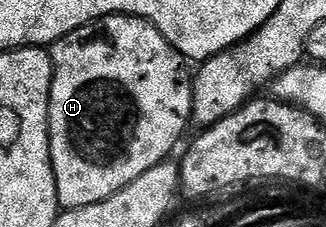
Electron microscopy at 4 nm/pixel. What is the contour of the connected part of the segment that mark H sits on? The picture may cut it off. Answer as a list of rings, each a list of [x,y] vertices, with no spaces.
[[[105,16],[103,20],[96,20],[93,24],[82,26],[70,34],[66,34],[61,40],[57,40],[55,44],[51,45],[50,55],[52,58],[52,89],[50,90],[50,110],[48,111],[48,137],[50,138],[52,169],[61,209],[85,208],[94,206],[103,200],[109,200],[118,190],[130,186],[130,182],[134,182],[134,178],[146,174],[146,170],[165,163],[171,157],[168,155],[175,150],[176,143],[183,138],[184,131],[190,128],[194,76],[190,71],[189,61],[185,60],[183,54],[149,20],[140,20],[136,16]]]

